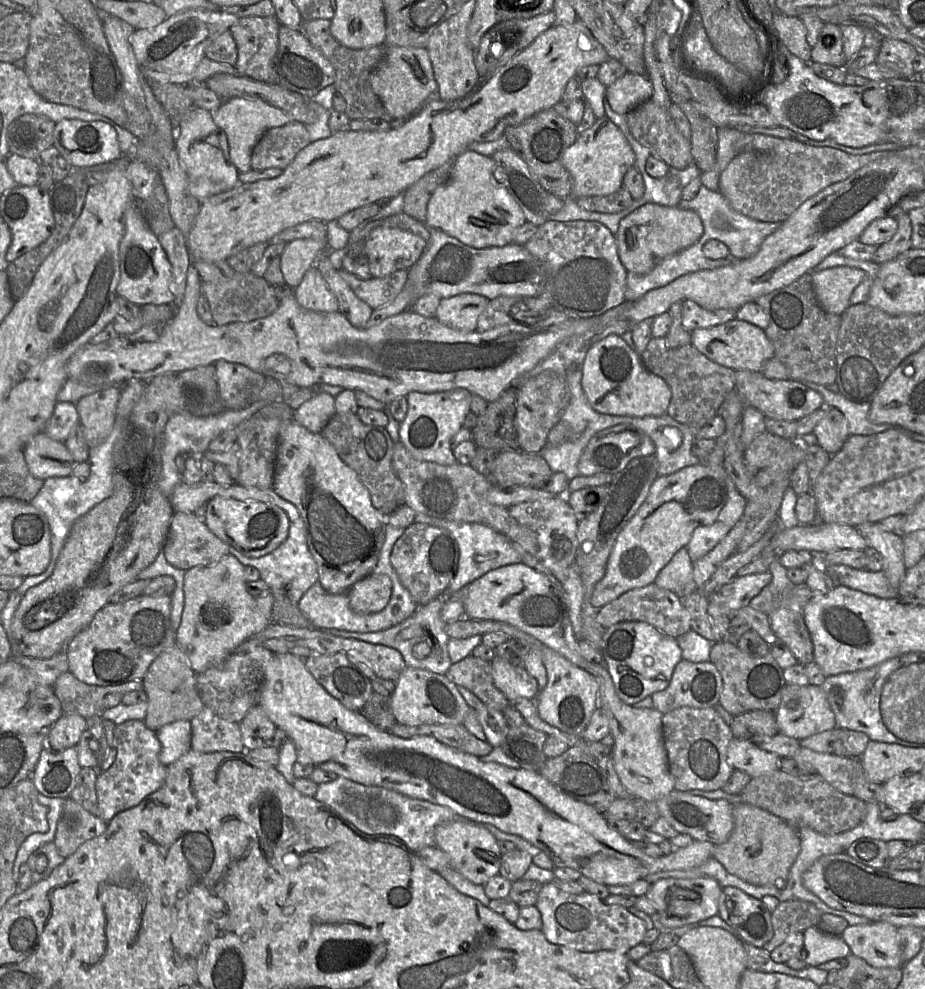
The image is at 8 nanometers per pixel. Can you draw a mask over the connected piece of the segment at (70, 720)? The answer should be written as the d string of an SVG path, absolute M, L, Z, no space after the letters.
M63 714L47 731L47 747L55 751L75 747L86 728L81 715Z

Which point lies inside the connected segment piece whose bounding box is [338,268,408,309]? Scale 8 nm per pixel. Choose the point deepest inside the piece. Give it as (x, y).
(376, 292)

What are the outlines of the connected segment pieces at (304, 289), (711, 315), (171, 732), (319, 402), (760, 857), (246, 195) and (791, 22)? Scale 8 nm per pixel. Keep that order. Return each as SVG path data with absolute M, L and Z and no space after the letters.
M316 263L303 276L295 289L296 301L305 309L318 312L338 311L338 301L330 290Z
M684 300L682 304L683 326L689 332L699 328L709 328L732 320L737 310L708 310L692 300Z
M189 720L166 724L155 732L161 743L159 760L164 766L167 767L191 750L191 723Z
M321 392L294 410L293 419L314 433L320 433L328 420L336 413L335 397Z
M748 803L733 806L734 828L728 840L715 845L712 857L728 872L758 886L783 889L800 851L797 829L774 814Z
M580 19L571 24L553 25L468 96L455 101L443 101L433 96L420 110L406 118L402 125L387 131L346 129L335 132L302 149L281 175L253 183L239 183L231 190L205 199L186 236L190 255L207 262L226 261L258 242L269 243L275 235L291 226L311 220L328 223L354 209L391 199L405 192L427 172L455 159L470 144L497 140L508 126L517 125L542 110L552 109L561 100L567 82L581 68L601 65L609 58L603 46Z
M774 13L773 27L787 50L803 62L811 60L812 47L807 42L807 29L799 17Z

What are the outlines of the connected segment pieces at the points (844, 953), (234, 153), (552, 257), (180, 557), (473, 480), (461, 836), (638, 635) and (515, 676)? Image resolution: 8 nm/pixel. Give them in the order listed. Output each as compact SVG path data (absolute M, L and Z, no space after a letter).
M816 926L807 928L803 937L807 966L819 966L831 960L846 959L851 953L841 936L826 934Z
M242 97L224 100L221 106L213 112L213 120L227 136L230 156L235 167L239 173L246 173L252 169L252 151L262 135L267 130L283 126L293 119L281 109L263 100Z
M548 220L537 227L526 222L515 231L513 243L524 245L545 266L546 281L538 297L550 308L570 318L591 318L624 302L628 271L620 261L616 236L605 225Z
M175 512L163 552L171 565L186 571L216 564L231 554L229 546L213 534L196 514Z
M400 441L394 443L393 469L404 486L404 504L417 514L465 523L481 523L505 535L522 557L522 562L540 572L550 574L560 582L569 607L569 618L578 638L582 631L583 585L575 564L561 567L545 563L539 558L537 534L531 528L520 524L509 513L509 508L526 501L551 499L556 495L541 488L512 486L502 488L495 485L490 477L474 470L470 464L455 463L445 466L413 457Z
M466 819L444 822L435 829L435 846L448 854L450 867L475 884L484 885L499 873L502 852L498 839L483 824Z
M621 621L605 628L600 650L618 697L626 704L664 690L670 683L676 665L682 660L677 638L668 636L644 621Z
M497 656L490 663L494 684L509 702L519 698L536 699L538 682L524 666L513 665Z

